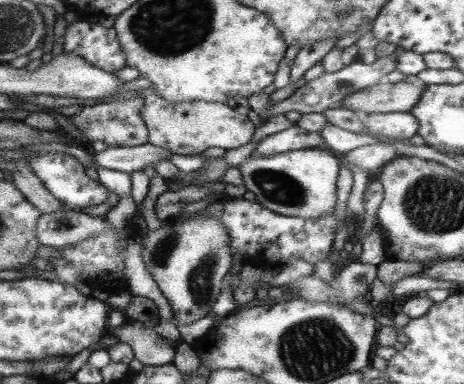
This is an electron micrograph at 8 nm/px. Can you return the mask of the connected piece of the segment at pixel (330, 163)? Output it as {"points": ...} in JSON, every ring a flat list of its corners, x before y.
{"points":[[302,149,267,158,247,156,238,166,241,182,261,207,277,214,299,218,315,218,333,212,335,178,341,166,340,158,329,149]]}

